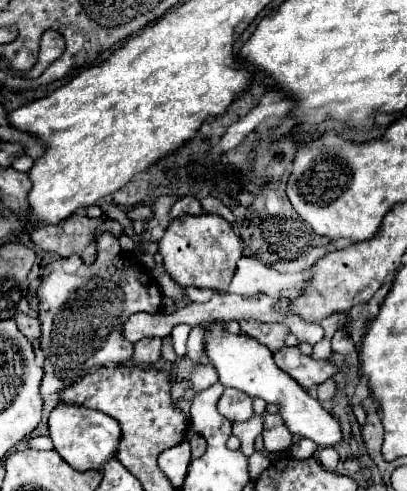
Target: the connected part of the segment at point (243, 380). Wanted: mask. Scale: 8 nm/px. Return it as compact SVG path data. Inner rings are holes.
M212 323L210 327L206 327L204 347L210 363L218 369L222 385L244 391L250 397L260 397L266 403L276 403L280 407L280 415L286 427L292 433L312 439L316 445L322 447L334 447L342 439L338 421L320 405L318 399L310 397L290 375L286 375L282 369L276 367L272 359L272 351L266 345L258 343L246 333L238 333L238 335L228 333L224 323Z

